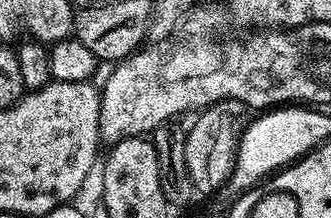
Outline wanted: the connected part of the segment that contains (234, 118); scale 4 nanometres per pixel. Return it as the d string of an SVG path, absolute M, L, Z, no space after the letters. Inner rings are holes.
M217 101L197 114L194 126L186 133L188 175L199 194L217 194L233 173L239 141L242 138L248 106L243 101Z

